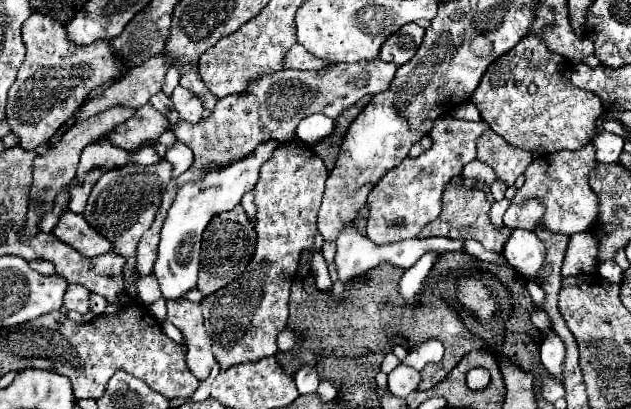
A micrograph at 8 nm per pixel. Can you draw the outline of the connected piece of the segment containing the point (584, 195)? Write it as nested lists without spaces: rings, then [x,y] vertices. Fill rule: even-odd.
[[[591,144],[575,152],[561,150],[561,152],[539,156],[527,166],[525,184],[521,190],[517,190],[513,202],[523,202],[527,198],[543,200],[547,212],[541,224],[553,232],[571,236],[577,232],[591,230],[593,224],[597,222],[597,194],[589,186],[589,172],[593,172],[593,168],[597,168],[597,160]]]

